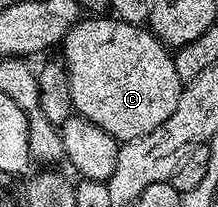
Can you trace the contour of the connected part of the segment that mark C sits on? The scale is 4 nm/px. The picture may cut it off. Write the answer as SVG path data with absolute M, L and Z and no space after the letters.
M86 16L67 32L60 43L61 50L68 72L73 113L92 120L92 124L104 128L104 132L118 139L119 143L131 142L160 128L160 124L176 112L176 104L180 104L184 84L180 76L176 76L174 55L145 25L123 22L113 16Z

